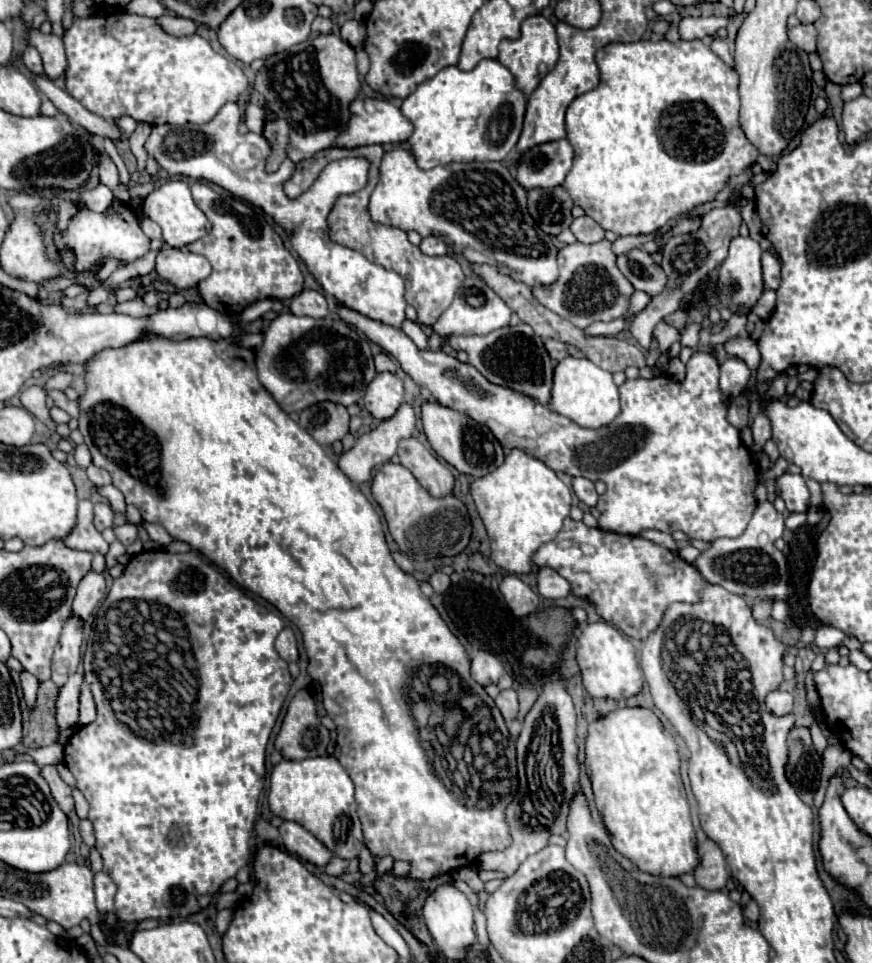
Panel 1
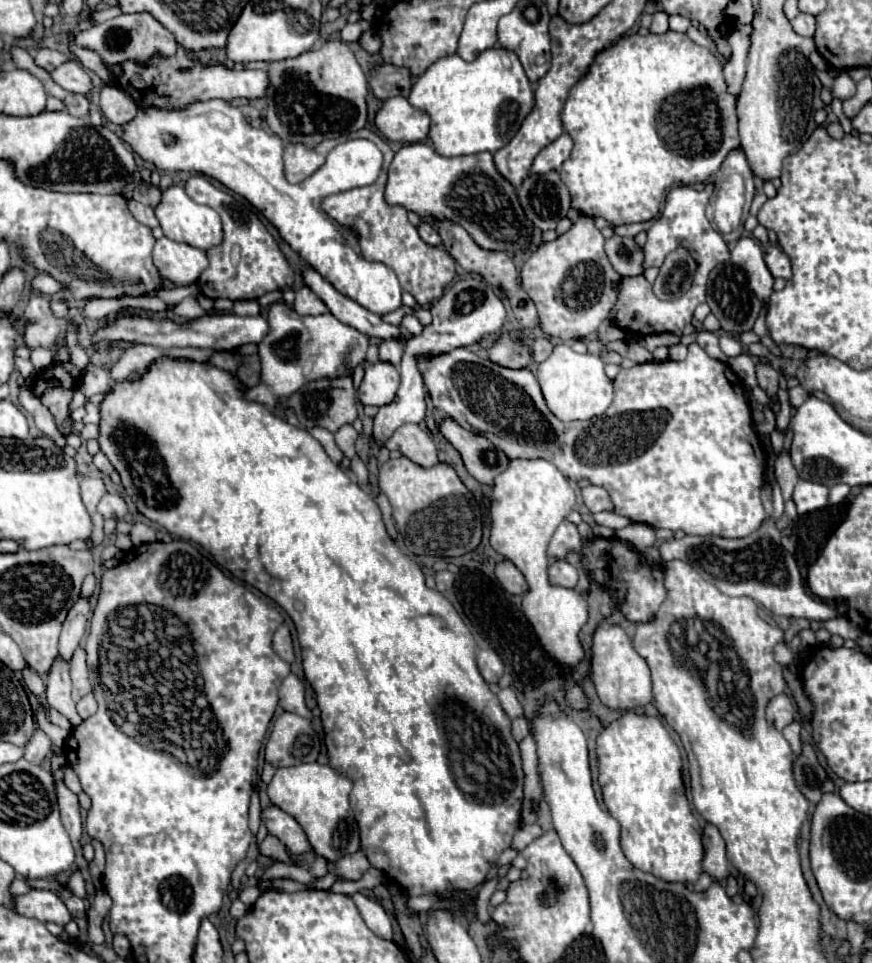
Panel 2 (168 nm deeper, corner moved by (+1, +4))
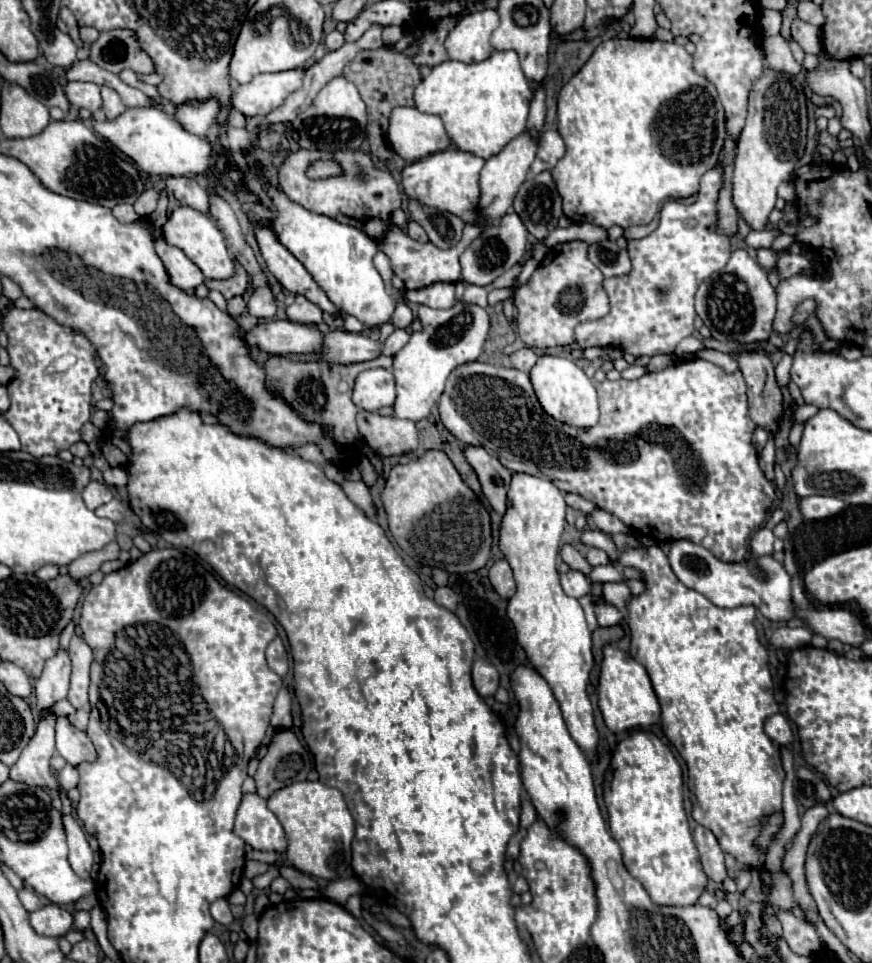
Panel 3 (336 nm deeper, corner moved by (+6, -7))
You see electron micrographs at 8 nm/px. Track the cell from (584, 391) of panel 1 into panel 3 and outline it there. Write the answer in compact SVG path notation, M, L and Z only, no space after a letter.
M550 354L540 356L534 368L530 370L530 380L538 396L538 402L552 418L570 426L578 426L578 428L594 426L598 422L596 388L592 380L584 374L584 370L572 360L562 358L562 356L550 356Z

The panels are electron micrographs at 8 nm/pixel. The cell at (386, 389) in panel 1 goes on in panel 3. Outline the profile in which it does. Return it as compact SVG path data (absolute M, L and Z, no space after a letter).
M370 368L358 374L354 386L354 404L362 410L376 412L384 406L392 406L396 400L394 376L384 368Z

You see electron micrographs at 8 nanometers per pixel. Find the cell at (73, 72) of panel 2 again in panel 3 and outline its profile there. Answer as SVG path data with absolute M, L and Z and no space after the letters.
M70 84L66 86L66 96L72 106L86 108L96 114L102 108L102 96L98 84Z

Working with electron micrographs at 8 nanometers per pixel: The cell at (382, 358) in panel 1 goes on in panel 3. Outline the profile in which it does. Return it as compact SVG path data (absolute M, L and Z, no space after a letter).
M396 328L396 330L386 338L386 342L384 342L384 354L386 354L386 356L398 354L408 340L410 340L410 334L408 334L406 330L398 330L398 328Z

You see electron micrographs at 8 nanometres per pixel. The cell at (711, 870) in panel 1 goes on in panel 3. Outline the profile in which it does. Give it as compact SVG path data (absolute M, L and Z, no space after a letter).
M696 826L694 842L700 852L700 860L702 860L702 866L704 866L704 872L708 874L708 878L712 878L714 882L722 882L728 876L726 866L724 866L724 852L722 852L716 836L712 834L712 830L708 830L704 826Z

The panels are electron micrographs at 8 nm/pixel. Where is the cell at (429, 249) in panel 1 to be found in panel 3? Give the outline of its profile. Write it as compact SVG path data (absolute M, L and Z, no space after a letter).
M408 220L408 224L406 224L406 232L408 232L410 238L414 238L414 240L418 240L418 242L426 242L426 240L428 240L424 228L422 228L418 222L414 222L414 220Z

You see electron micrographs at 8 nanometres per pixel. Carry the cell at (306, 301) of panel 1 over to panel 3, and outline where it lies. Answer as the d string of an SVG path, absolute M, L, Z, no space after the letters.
M296 296L294 304L286 308L286 314L290 320L300 324L322 324L322 310L304 296Z

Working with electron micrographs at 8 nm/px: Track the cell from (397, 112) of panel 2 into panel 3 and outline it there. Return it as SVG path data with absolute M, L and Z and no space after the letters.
M394 108L388 138L394 152L406 162L416 162L452 146L442 118L418 112L418 108Z

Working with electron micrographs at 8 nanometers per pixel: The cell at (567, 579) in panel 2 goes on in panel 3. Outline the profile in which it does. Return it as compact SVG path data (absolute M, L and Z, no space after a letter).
M570 570L568 574L560 574L560 582L562 582L562 588L568 596L580 598L580 596L590 594L590 582L582 572Z

